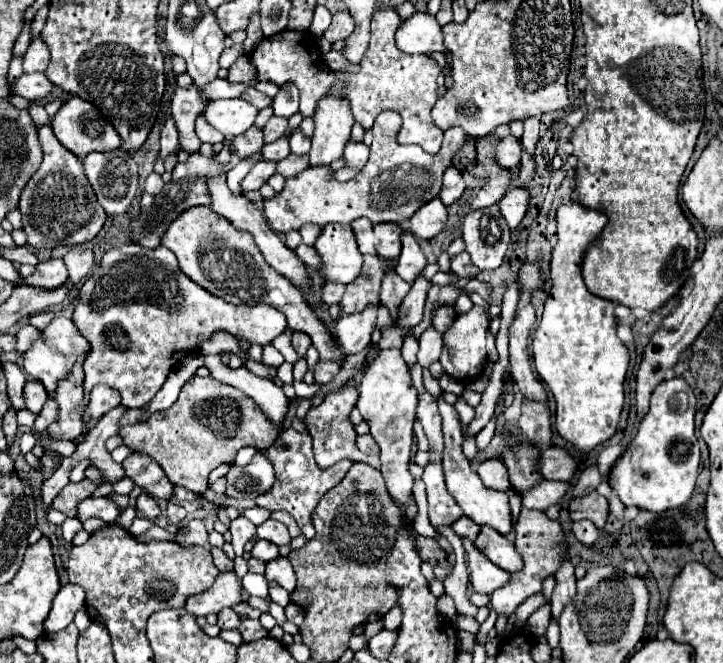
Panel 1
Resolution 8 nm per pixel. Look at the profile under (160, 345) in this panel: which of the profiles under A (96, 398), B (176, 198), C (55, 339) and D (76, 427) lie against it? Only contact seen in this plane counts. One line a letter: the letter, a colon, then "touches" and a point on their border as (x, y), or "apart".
A: touches (107, 386)
B: touches (142, 245)
C: touches (82, 335)
D: touches (84, 376)

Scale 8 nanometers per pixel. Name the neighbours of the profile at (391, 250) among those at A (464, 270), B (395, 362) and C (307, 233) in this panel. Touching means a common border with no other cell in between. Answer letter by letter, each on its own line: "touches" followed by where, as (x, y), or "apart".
A: apart
B: apart
C: apart

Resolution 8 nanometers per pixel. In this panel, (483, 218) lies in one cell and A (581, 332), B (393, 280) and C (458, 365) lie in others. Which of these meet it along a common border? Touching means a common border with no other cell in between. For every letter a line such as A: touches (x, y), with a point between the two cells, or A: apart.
A: apart
B: apart
C: apart

